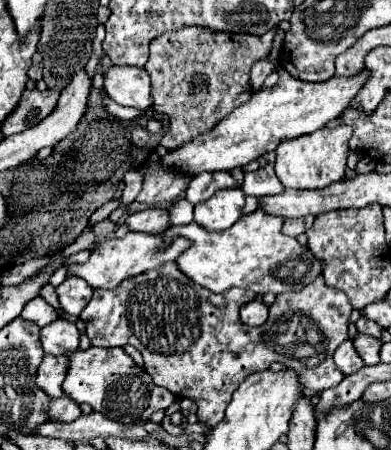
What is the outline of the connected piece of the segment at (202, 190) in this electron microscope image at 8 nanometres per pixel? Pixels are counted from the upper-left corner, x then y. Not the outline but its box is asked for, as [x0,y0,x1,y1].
[185,171,237,205]

